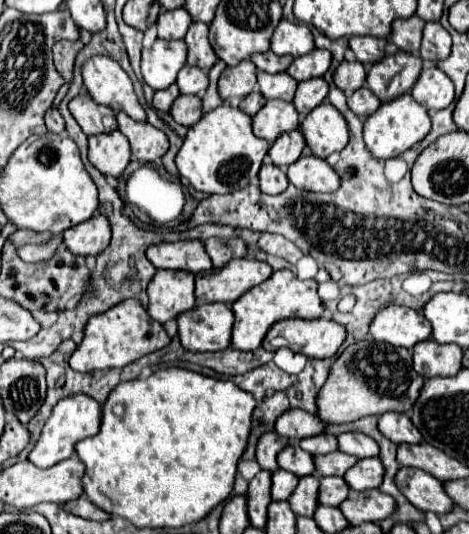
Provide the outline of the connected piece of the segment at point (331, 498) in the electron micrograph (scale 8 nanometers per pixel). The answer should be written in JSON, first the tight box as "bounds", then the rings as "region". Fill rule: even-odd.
{"bounds":[320,477,350,507],"region":[[[322,477],[320,479],[320,503],[338,507],[350,495],[350,487],[342,477]]]}

